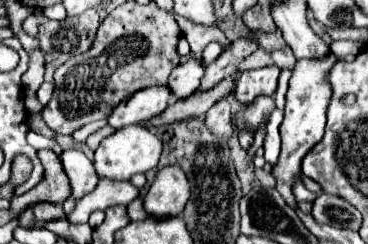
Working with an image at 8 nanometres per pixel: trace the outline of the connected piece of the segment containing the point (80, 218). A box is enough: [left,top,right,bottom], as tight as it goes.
[66,180,138,224]

